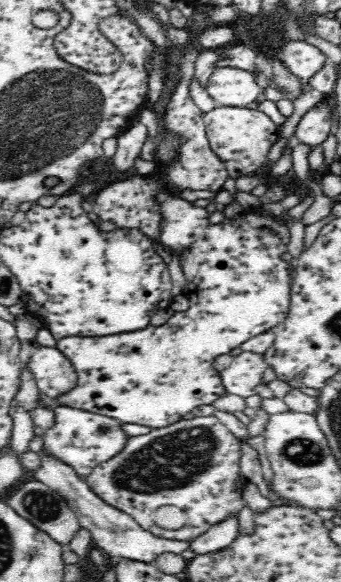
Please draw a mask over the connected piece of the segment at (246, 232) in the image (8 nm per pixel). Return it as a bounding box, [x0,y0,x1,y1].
[57,193,291,429]

